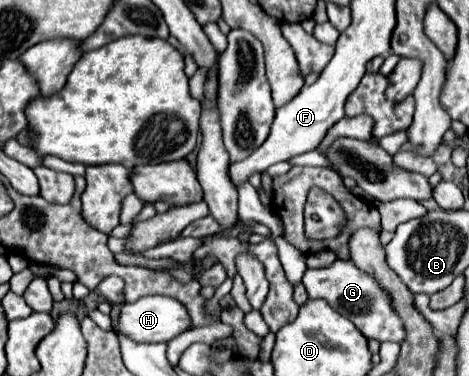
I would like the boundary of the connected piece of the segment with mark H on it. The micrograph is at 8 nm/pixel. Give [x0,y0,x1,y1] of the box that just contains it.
[117,296,189,342]

